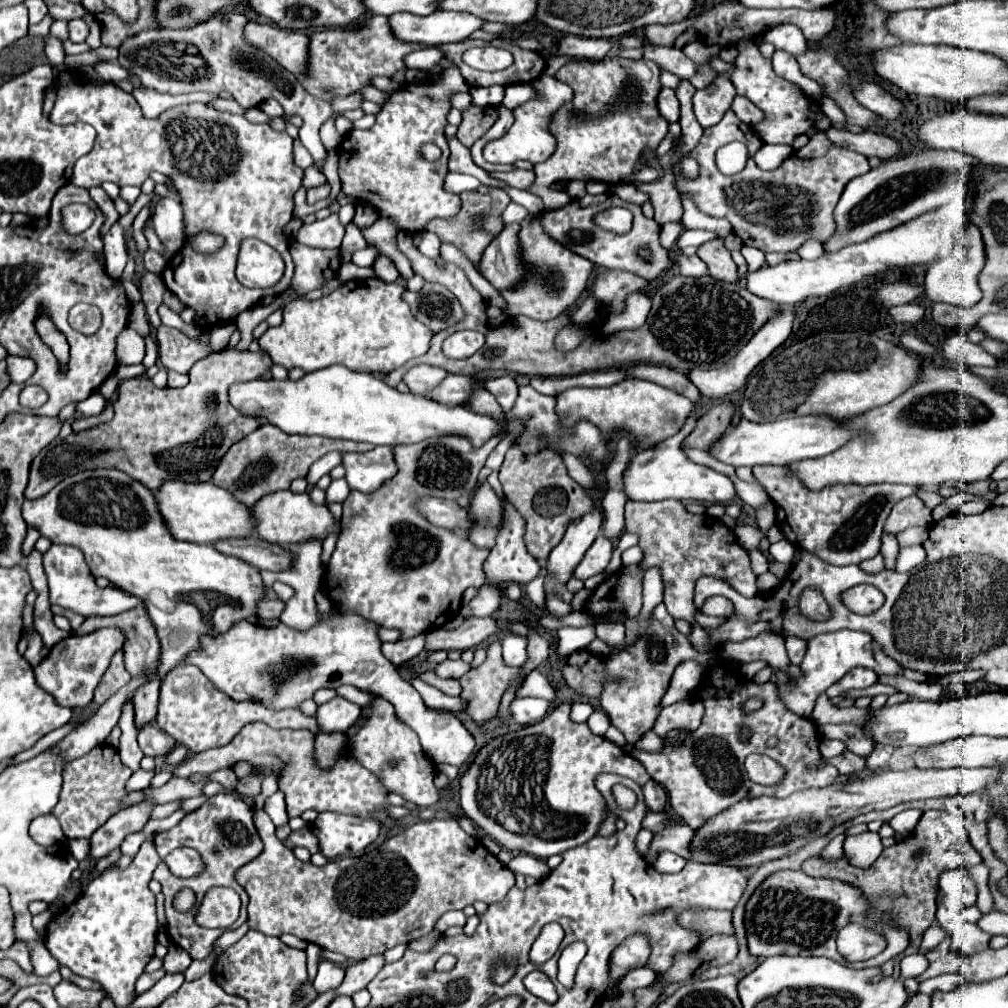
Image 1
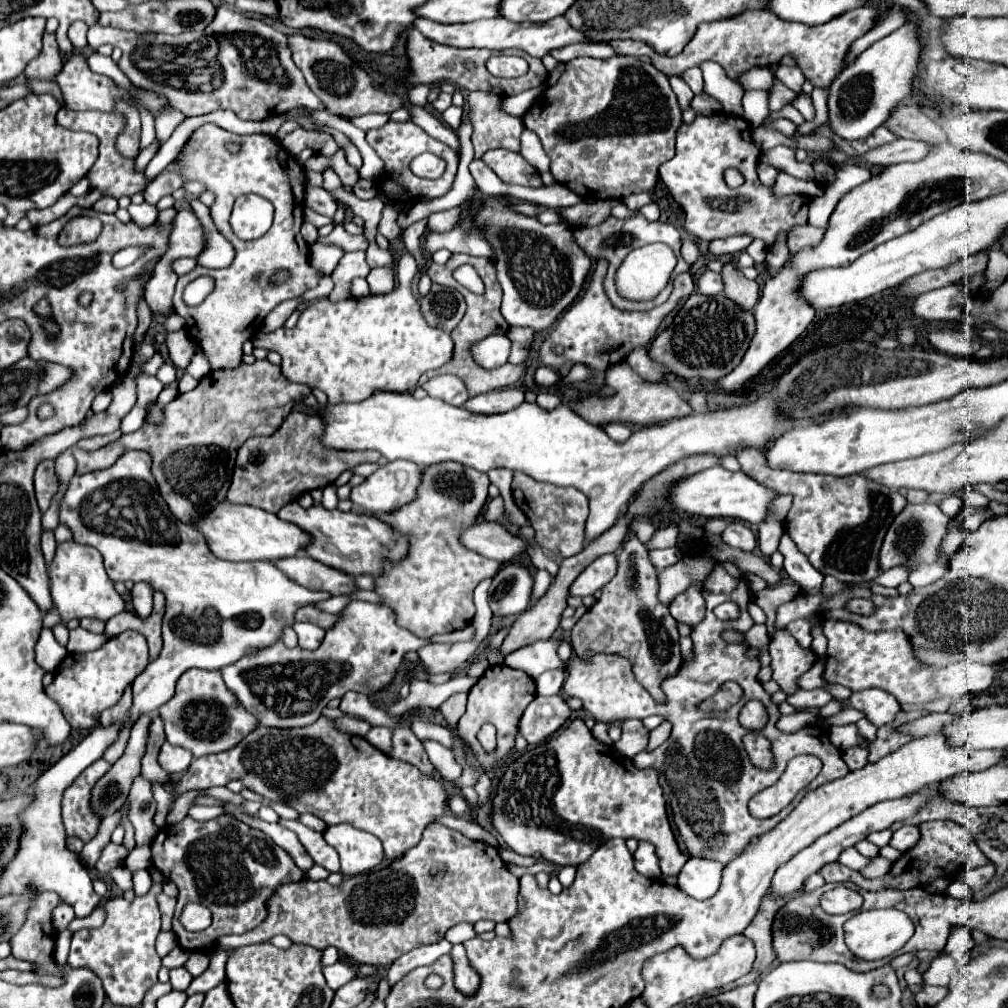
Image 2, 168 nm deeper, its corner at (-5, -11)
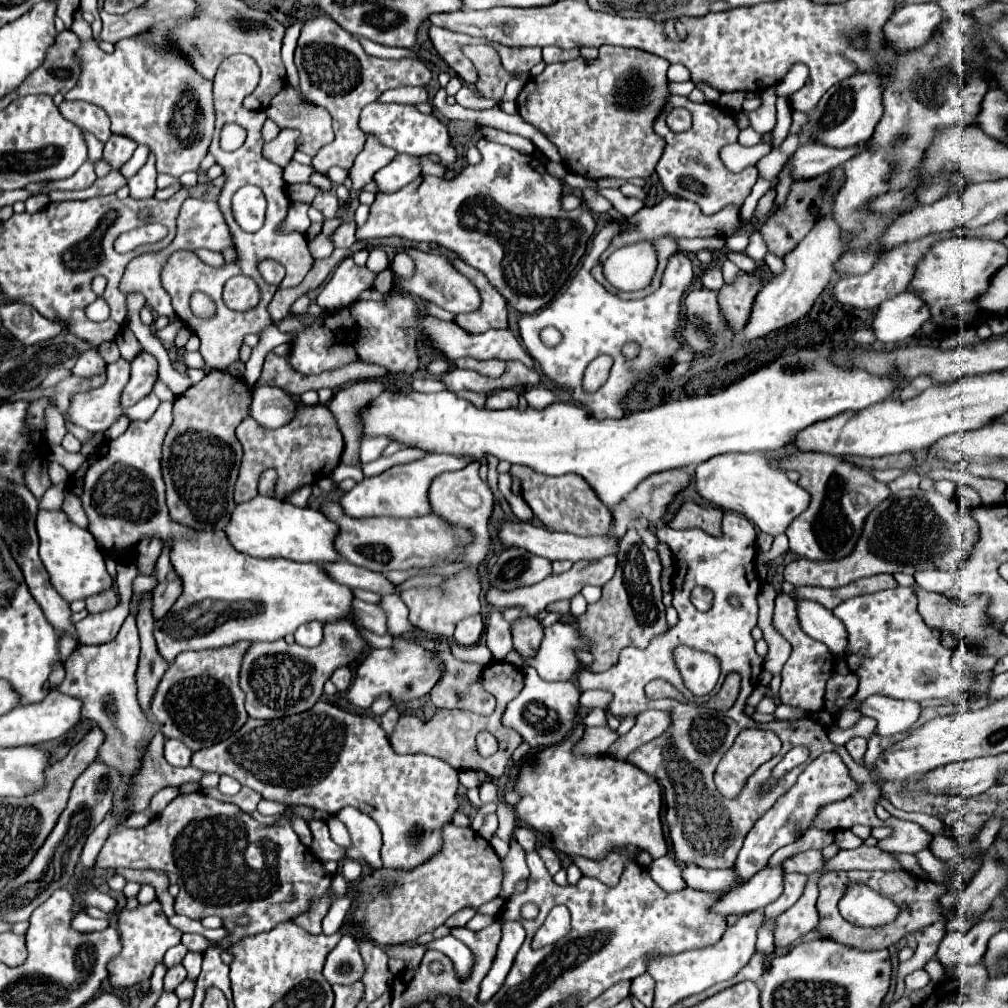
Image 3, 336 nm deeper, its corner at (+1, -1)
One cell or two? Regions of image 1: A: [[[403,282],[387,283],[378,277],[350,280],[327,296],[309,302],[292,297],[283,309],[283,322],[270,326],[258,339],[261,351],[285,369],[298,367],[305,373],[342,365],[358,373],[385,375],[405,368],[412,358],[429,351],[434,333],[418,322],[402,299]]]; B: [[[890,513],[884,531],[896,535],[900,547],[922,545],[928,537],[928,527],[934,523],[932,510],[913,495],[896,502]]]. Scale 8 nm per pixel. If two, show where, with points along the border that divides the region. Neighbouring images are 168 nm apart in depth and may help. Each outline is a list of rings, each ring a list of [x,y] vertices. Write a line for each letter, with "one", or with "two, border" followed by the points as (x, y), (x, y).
A: one
B: two, border (927, 527), (912, 526), (905, 528), (896, 535)

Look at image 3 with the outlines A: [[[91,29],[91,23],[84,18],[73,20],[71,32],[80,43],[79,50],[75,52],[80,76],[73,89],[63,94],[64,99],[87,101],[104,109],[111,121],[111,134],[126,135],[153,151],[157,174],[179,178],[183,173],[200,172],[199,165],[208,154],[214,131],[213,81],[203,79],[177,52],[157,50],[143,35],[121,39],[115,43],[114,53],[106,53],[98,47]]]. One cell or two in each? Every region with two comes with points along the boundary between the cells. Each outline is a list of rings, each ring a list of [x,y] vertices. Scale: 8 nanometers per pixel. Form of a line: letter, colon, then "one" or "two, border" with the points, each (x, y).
A: one

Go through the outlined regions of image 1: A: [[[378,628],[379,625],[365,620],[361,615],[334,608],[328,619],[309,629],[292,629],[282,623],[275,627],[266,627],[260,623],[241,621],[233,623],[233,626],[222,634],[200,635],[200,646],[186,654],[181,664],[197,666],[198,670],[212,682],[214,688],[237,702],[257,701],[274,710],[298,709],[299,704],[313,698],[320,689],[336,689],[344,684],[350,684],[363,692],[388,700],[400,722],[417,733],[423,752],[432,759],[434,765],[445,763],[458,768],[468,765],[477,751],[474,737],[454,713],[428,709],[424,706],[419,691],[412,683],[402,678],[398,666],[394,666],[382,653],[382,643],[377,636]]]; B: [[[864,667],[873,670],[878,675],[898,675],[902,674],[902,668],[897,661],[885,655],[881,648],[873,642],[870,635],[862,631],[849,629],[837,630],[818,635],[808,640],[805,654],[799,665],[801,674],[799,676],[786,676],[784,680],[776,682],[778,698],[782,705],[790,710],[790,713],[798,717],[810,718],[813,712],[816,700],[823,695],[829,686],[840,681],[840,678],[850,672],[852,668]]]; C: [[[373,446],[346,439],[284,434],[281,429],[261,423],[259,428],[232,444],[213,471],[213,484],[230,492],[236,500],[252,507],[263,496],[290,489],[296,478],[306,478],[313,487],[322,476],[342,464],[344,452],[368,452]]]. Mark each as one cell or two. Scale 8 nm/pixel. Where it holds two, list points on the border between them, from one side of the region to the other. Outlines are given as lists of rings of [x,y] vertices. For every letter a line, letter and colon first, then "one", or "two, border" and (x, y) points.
A: one
B: one
C: two, border (341, 453), (337, 450), (331, 450), (323, 454), (308, 468), (305, 474), (306, 477)

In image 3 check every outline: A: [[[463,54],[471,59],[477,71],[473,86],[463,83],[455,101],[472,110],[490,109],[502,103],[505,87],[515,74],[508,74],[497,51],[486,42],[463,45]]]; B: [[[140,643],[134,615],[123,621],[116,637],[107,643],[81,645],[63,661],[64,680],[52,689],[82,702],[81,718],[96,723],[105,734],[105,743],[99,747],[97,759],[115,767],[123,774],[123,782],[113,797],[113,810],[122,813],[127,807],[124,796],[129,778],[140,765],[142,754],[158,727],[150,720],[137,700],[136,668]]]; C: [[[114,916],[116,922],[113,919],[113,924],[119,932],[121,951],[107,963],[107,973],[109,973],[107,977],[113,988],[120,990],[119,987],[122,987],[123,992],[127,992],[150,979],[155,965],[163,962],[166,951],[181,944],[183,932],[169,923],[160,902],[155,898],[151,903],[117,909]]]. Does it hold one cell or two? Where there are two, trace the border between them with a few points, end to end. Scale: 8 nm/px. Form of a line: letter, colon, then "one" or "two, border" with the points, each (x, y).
A: two, border (473, 86), (481, 97), (493, 100), (497, 105)
B: one
C: one

